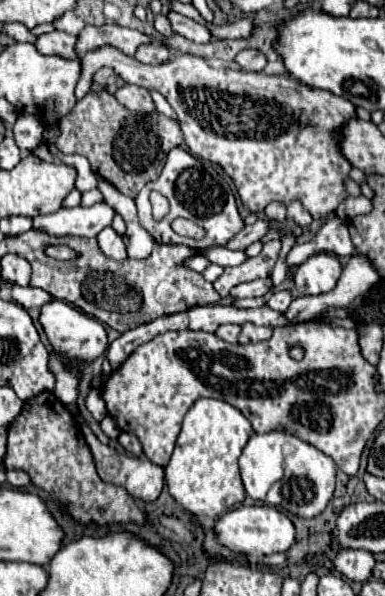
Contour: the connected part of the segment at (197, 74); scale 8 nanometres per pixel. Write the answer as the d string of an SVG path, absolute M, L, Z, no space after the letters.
M100 47L96 51L90 51L90 55L82 57L82 77L74 91L78 101L90 91L92 75L100 67L114 69L114 73L130 85L162 93L176 111L178 125L182 129L188 151L198 159L218 163L224 173L230 175L230 179L234 181L242 205L248 211L262 213L272 201L280 201L284 205L288 205L290 201L300 201L318 221L332 215L336 207L348 197L344 181L348 179L352 165L340 153L340 145L344 139L340 133L348 121L314 121L314 115L326 117L340 113L346 105L342 97L330 95L330 91L314 91L310 87L302 87L302 83L290 79L288 75L270 77L264 71L248 73L238 69L212 67L210 63L206 63L204 57L196 55L176 55L160 65L144 65L138 63L134 57L122 55L122 51L114 47Z

